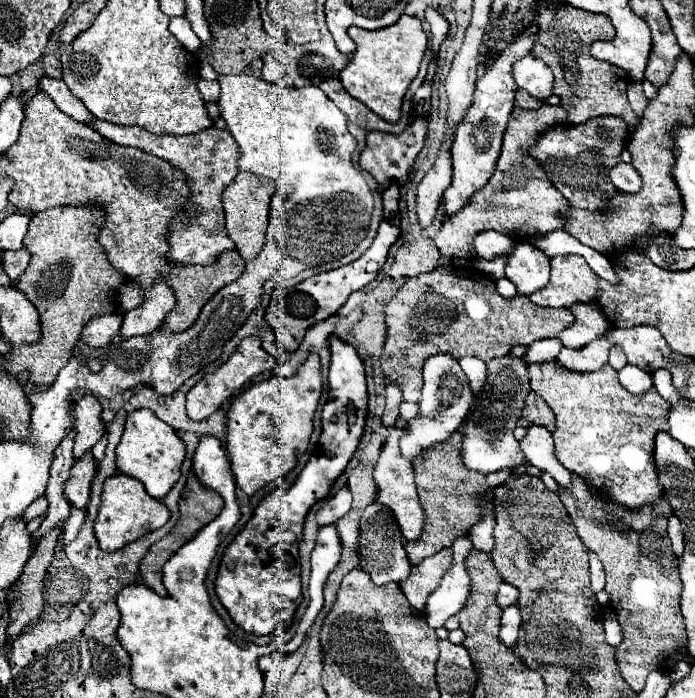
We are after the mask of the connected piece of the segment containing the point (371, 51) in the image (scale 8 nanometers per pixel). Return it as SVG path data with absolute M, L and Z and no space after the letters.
M402 15L390 27L376 29L376 31L350 27L348 33L350 33L352 41L356 43L356 51L354 51L350 63L340 71L340 81L342 81L344 89L354 99L358 99L368 109L372 109L376 115L380 115L384 121L396 123L400 119L400 107L402 107L404 93L418 73L422 55L428 45L420 19Z

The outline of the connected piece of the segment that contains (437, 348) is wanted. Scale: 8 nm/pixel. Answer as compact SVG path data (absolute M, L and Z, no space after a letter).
M442 265L436 267L430 273L422 273L416 277L410 277L392 297L392 301L384 309L386 313L386 341L384 349L380 353L380 363L384 377L396 385L400 385L402 399L404 401L420 401L422 391L422 367L424 361L438 353L448 353L454 359L460 359L464 355L480 357L484 363L492 361L494 357L504 357L510 353L514 345L530 345L538 339L546 337L558 337L562 329L572 325L572 313L566 309L550 309L550 307L538 307L528 297L516 295L514 299L504 299L496 291L496 283L492 279L486 279L482 273L470 271L470 267L454 267L454 265Z

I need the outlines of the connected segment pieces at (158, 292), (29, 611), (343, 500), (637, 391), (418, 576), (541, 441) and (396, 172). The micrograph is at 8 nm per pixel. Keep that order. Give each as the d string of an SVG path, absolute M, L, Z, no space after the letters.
M156 279L154 287L144 297L144 303L136 309L122 313L120 339L148 335L154 329L158 329L162 319L170 313L170 309L174 309L174 305L176 305L174 301L176 301L176 297L174 297L172 289L164 281Z
M58 529L56 533L48 533L48 537L44 537L44 541L36 547L34 555L24 565L22 575L14 583L20 589L20 599L10 609L10 621L8 621L8 629L6 629L8 643L14 643L18 639L18 635L24 631L24 627L28 623L32 623L34 619L38 619L38 615L42 613L42 603L44 603L42 601L42 581L44 581L46 569L54 557L54 545L56 545L60 533L62 533L62 529Z
M342 487L334 497L330 497L326 501L326 505L316 513L316 521L318 525L330 525L336 523L340 517L344 517L350 511L350 503L352 503L352 495L348 487Z
M626 365L620 371L620 383L626 387L626 390L634 395L642 395L653 387L650 373L634 367L634 365Z
M442 549L440 553L426 557L422 563L412 565L410 575L404 581L400 581L398 585L413 609L420 612L424 610L430 591L436 589L442 573L444 573L444 569L448 569L448 565L452 565L450 549Z
M532 425L532 427L528 427L528 435L520 441L520 447L532 465L548 471L558 481L558 485L568 487L570 473L568 473L568 469L564 469L560 465L560 461L554 455L552 433L548 433L544 427Z
M426 115L414 119L408 125L408 129L404 133L400 133L400 135L388 135L388 133L382 133L382 131L368 133L366 135L366 147L360 153L360 167L366 169L382 189L386 189L392 183L402 185L408 179L408 173L410 173L410 169L414 165L414 159L418 157L418 153L424 147L426 133L428 133L428 117Z

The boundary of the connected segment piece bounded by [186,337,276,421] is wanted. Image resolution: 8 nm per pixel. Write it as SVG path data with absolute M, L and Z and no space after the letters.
M246 337L238 349L230 355L230 359L220 367L216 369L214 373L208 373L204 375L186 395L186 411L188 411L188 417L194 419L194 421L204 421L208 419L214 411L220 409L220 405L234 397L236 393L240 393L240 389L256 375L264 373L264 371L272 371L276 367L276 359L270 357L262 347L260 347L260 339L258 337Z

